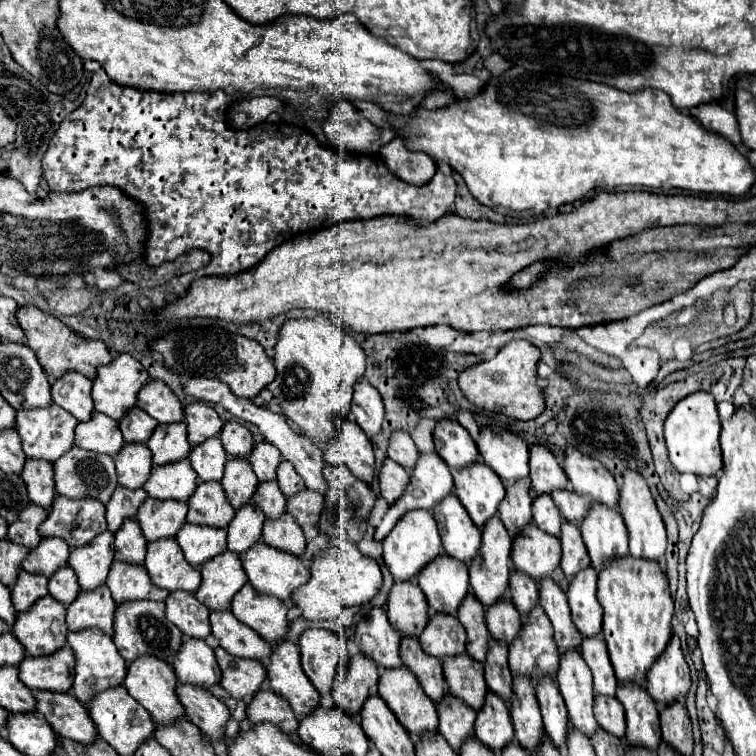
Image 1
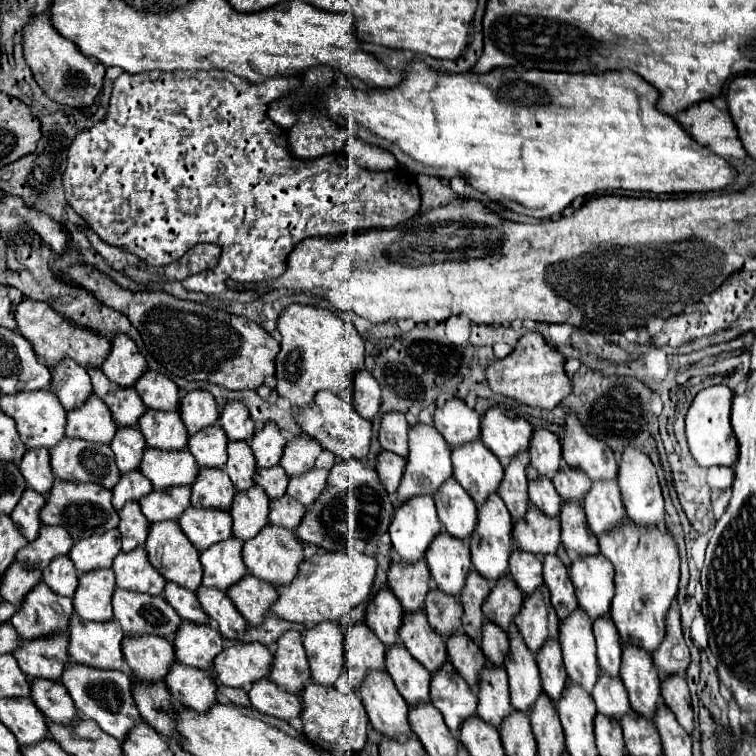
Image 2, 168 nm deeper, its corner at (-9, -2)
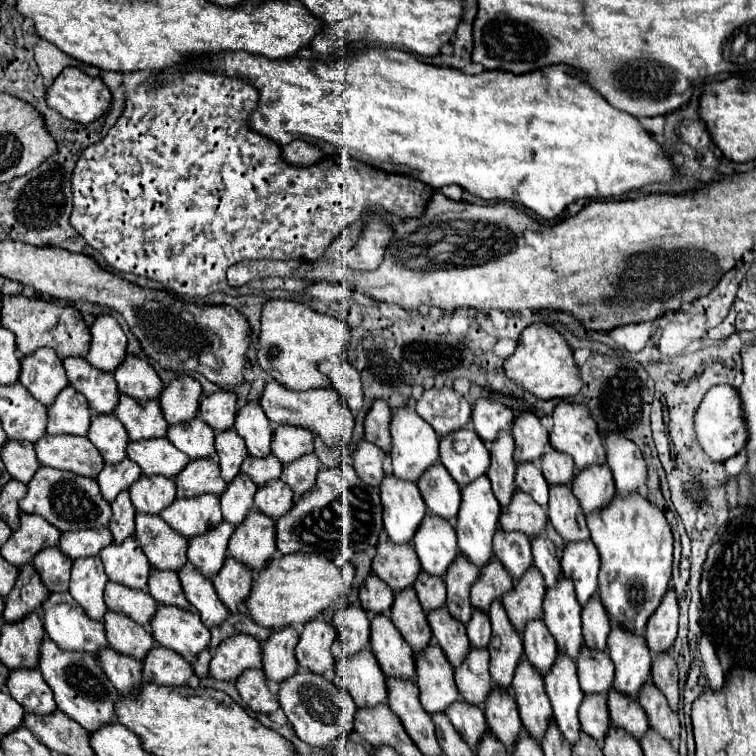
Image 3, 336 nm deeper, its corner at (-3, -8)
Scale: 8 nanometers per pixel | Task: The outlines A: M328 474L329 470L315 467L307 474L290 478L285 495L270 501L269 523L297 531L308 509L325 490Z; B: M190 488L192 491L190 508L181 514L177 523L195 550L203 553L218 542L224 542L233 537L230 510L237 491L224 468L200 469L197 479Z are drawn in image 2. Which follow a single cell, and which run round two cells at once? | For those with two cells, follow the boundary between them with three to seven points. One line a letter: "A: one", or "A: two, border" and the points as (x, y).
A: two, border (285, 493), (300, 502), (307, 509)
B: two, border (190, 506), (223, 509), (229, 512)

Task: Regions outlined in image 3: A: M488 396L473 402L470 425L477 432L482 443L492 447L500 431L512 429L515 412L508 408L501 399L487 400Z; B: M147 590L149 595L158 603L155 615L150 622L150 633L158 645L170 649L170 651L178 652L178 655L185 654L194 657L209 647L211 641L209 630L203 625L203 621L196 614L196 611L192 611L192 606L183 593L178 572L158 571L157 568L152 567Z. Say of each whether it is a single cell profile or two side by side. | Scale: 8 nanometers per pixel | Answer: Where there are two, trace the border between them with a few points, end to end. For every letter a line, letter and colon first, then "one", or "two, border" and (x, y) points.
A: one
B: two, border (158, 605), (164, 603), (191, 609)

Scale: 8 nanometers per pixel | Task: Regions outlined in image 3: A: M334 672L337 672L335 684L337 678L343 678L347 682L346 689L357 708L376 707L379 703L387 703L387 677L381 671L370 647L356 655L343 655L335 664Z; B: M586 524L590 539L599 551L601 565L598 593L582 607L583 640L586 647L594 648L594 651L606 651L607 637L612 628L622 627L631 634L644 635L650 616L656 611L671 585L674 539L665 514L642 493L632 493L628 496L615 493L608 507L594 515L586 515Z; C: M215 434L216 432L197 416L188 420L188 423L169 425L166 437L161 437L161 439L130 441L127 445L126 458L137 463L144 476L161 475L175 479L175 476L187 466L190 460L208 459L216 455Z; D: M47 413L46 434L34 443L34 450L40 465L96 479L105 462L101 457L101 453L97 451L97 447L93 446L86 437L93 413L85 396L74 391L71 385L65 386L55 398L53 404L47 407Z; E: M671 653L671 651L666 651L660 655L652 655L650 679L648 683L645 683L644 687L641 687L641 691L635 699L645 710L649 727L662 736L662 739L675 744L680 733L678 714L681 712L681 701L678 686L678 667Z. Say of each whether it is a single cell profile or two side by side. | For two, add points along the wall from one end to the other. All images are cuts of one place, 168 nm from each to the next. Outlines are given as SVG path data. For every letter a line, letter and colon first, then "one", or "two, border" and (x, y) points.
A: one
B: two, border (597, 594), (605, 611), (612, 627)
C: two, border (165, 437), (178, 448), (190, 459)
D: two, border (46, 433), (69, 433), (85, 436)
E: two, border (651, 678), (653, 684), (665, 697), (666, 702), (678, 713)

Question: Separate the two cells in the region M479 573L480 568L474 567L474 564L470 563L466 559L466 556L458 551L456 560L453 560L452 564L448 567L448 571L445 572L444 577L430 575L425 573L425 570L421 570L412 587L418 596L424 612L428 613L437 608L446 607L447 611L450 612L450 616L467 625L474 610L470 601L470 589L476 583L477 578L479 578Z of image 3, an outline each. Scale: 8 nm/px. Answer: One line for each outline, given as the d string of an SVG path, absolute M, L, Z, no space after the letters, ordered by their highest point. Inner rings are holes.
M458 551L456 560L453 560L444 575L446 609L450 616L465 625L469 623L474 610L470 601L470 589L479 578L479 573L480 568L474 567L474 564Z
M421 570L412 587L418 596L418 600L424 612L428 613L437 608L446 607L446 586L444 577L430 575L425 573L425 570Z

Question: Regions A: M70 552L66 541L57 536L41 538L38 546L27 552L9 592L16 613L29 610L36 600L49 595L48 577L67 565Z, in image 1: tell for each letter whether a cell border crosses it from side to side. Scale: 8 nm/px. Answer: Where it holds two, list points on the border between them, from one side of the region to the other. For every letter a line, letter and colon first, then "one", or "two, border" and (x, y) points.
A: two, border (21, 569), (42, 573), (47, 577)

